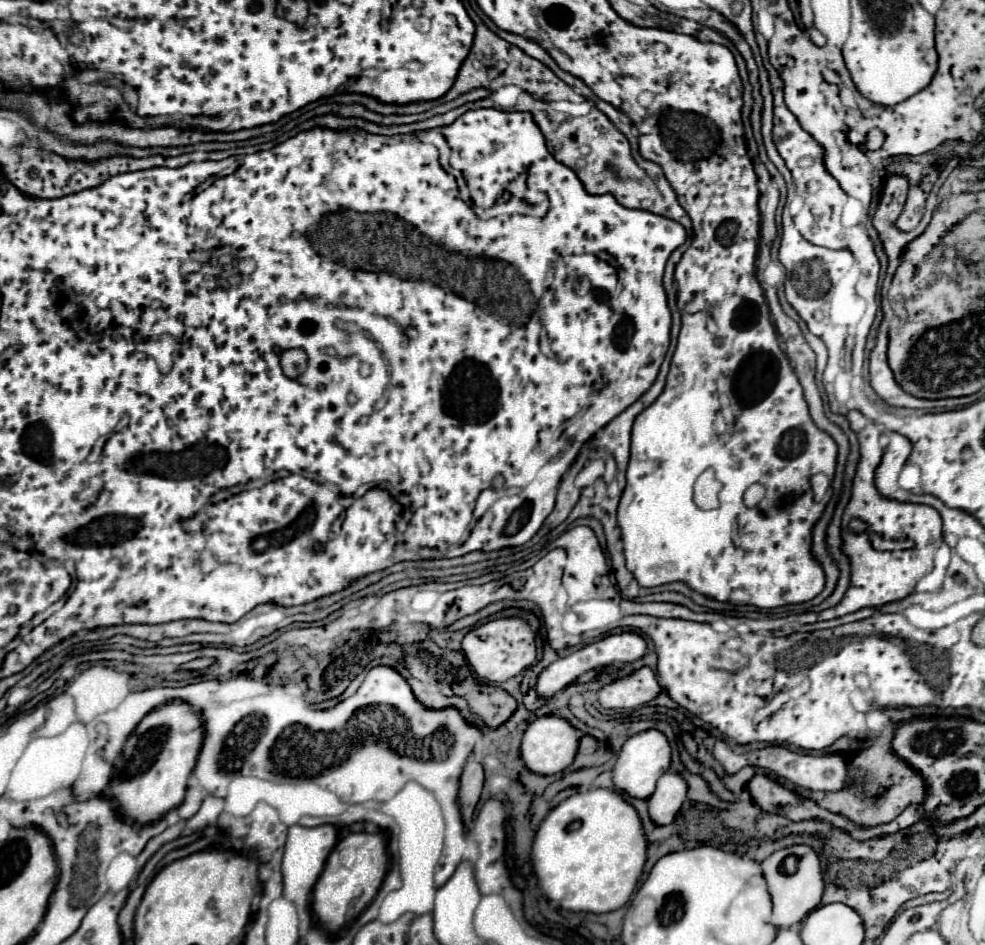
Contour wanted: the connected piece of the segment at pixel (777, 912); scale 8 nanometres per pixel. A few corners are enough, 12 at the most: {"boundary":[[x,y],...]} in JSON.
{"boundary":[[808,845],[762,863],[774,927],[820,905],[820,861]]}

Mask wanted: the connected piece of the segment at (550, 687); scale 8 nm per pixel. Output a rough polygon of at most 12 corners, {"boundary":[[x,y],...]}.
{"boundary":[[638,633],[608,635],[548,665],[538,693],[552,697],[582,673],[634,663],[646,653]]}

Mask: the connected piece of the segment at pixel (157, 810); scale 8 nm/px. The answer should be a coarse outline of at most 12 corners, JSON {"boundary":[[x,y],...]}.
{"boundary":[[188,703],[150,711],[104,797],[148,825],[182,805],[204,739]]}

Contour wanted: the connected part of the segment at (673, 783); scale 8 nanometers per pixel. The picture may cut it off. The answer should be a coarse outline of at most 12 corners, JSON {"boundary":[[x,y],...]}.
{"boundary":[[664,773],[648,799],[656,825],[670,825],[686,799],[678,773]]}

